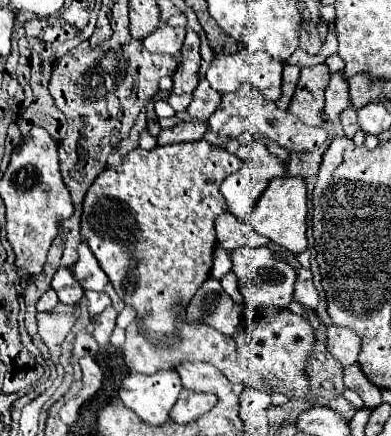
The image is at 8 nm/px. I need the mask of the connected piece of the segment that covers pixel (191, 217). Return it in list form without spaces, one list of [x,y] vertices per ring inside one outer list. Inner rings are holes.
[[[207,141],[165,145],[151,151],[133,149],[119,165],[107,167],[89,187],[83,203],[81,235],[99,259],[117,295],[145,319],[143,333],[147,333],[147,337],[169,341],[169,335],[175,333],[173,303],[187,303],[187,299],[209,279],[215,251],[215,217],[227,213],[227,203],[219,193],[219,185],[227,175],[235,173],[239,165],[241,161],[235,155]]]

